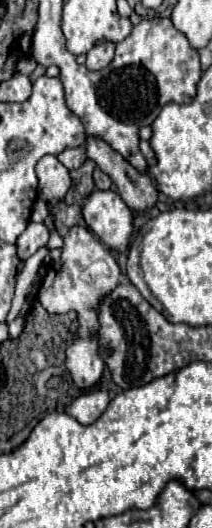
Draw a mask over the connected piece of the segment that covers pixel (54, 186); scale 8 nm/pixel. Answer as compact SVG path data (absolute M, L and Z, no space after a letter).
M45 155L37 163L37 179L39 179L39 197L43 201L57 203L65 197L71 187L71 177L65 165L57 161L55 155Z

